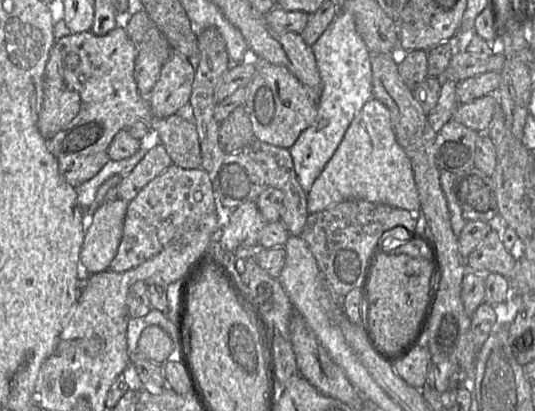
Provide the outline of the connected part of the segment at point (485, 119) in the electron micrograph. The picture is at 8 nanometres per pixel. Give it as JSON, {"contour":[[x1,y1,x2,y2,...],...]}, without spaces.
{"contour":[[496,95,483,96,469,103,459,104,452,119,474,131,485,133,498,104]]}

